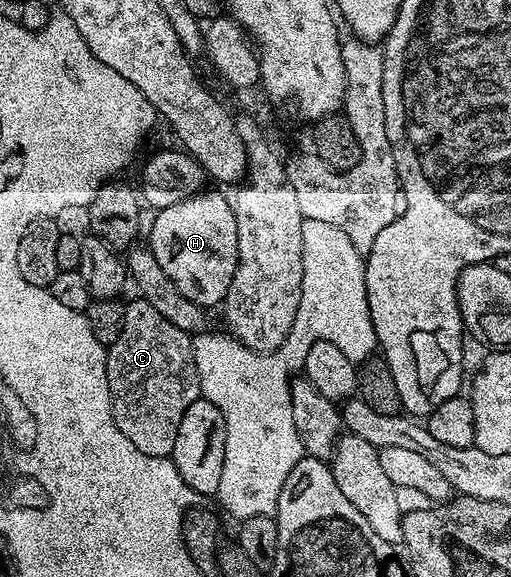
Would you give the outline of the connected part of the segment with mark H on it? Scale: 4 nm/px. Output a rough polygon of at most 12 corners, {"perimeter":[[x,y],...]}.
{"perimeter":[[228,195],[158,211],[149,248],[193,304],[218,307],[239,263]]}

